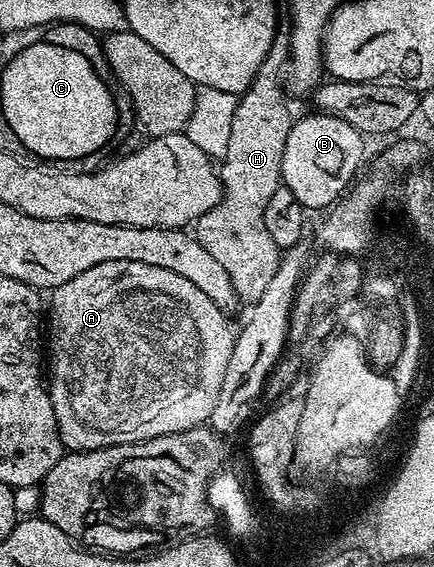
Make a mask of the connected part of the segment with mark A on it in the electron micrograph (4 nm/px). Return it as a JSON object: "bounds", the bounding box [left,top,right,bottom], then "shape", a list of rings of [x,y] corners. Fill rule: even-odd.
{"bounds":[48,261,236,452],"shape":[[[112,261],[101,262],[90,270],[77,274],[72,282],[53,289],[48,300],[48,391],[52,410],[56,414],[56,426],[60,430],[63,445],[71,452],[87,452],[97,448],[107,448],[117,444],[135,444],[141,440],[151,440],[157,436],[167,436],[173,432],[183,432],[189,428],[201,428],[215,412],[220,397],[224,370],[228,370],[228,358],[232,358],[232,346],[236,335],[230,329],[227,313],[219,309],[212,299],[172,270],[159,266],[145,265],[144,262]]]}

